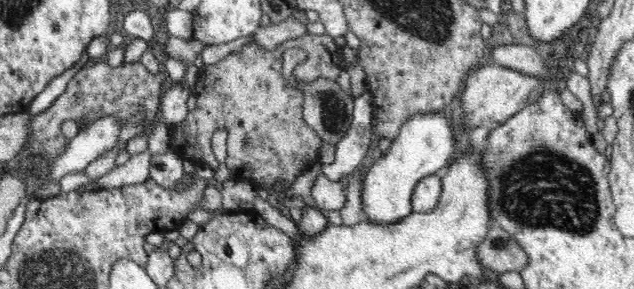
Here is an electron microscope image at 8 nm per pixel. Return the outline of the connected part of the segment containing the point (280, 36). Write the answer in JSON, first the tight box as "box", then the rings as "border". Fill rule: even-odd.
{"box":[254,16,312,50],"border":[[[290,16],[288,20],[278,22],[278,24],[272,24],[270,28],[264,28],[260,24],[260,28],[256,30],[256,34],[258,34],[258,40],[254,44],[264,46],[268,50],[276,50],[282,44],[288,44],[290,40],[304,38],[304,36],[308,36],[312,32],[308,30],[308,24],[304,24],[304,22],[296,20],[294,16]]]}

